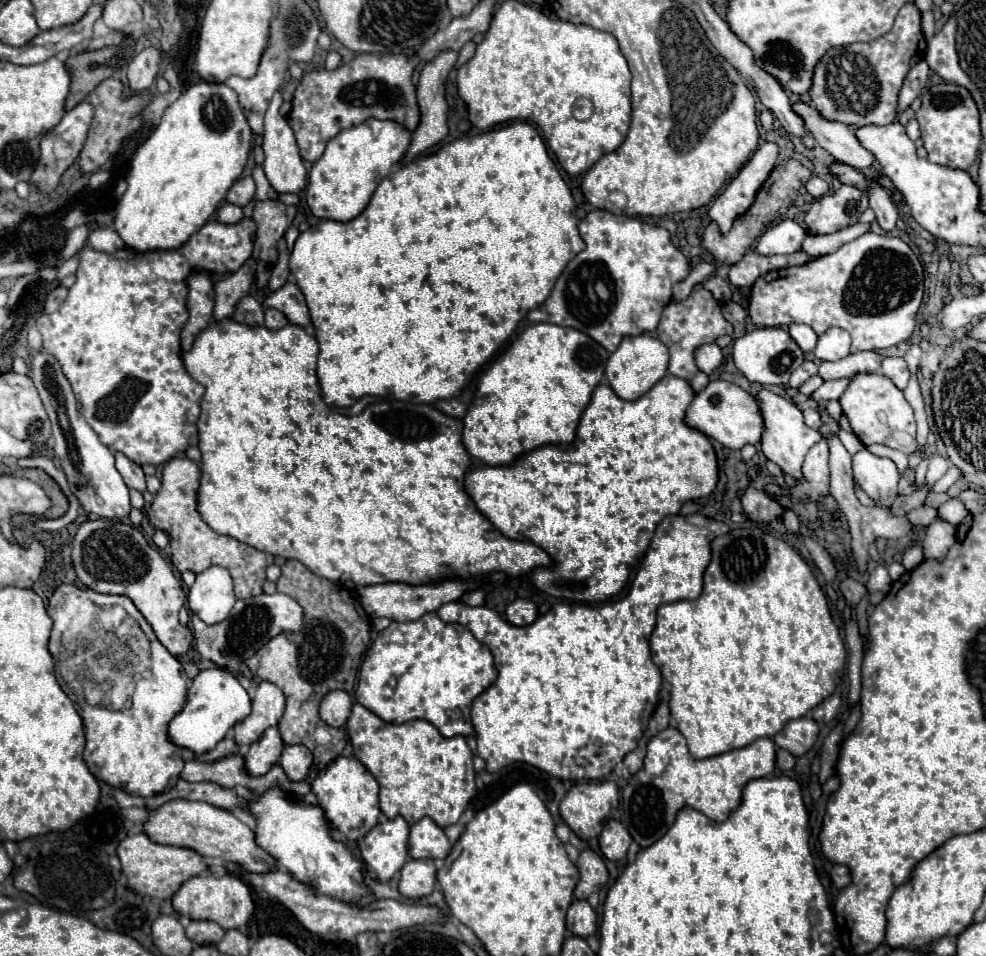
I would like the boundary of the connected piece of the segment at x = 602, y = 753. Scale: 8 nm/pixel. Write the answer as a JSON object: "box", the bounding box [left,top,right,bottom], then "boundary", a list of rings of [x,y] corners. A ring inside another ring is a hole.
{"box":[437,513,729,783],"boundary":[[[697,513],[687,517],[669,515],[657,525],[629,595],[611,605],[557,603],[545,615],[537,617],[535,623],[525,627],[507,623],[499,613],[487,607],[467,607],[461,603],[443,605],[437,615],[447,623],[469,627],[475,639],[491,649],[499,671],[497,681],[475,699],[471,709],[471,721],[477,731],[477,753],[487,763],[487,771],[497,773],[511,763],[527,763],[563,781],[585,783],[607,779],[611,769],[615,769],[627,753],[635,751],[635,743],[641,739],[649,721],[643,719],[643,711],[650,706],[652,709],[659,701],[662,676],[649,649],[657,609],[665,603],[693,601],[701,595],[703,573],[711,559],[711,541],[727,533],[729,527],[725,523],[715,523]]]}

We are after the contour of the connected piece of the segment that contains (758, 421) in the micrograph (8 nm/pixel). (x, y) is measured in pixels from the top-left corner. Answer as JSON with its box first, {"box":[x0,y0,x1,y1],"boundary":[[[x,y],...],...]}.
{"box":[685,381,765,449],"boundary":[[[709,381],[709,385],[697,393],[695,401],[687,409],[685,417],[687,425],[699,429],[707,437],[719,441],[729,449],[741,449],[751,443],[757,445],[765,431],[765,421],[761,419],[761,407],[757,407],[757,399],[729,381]]]}

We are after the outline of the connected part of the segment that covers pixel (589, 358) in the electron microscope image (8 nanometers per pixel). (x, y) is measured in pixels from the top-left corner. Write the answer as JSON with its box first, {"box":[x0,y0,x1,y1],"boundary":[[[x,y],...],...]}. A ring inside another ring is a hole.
{"box":[463,323,607,467],"boundary":[[[551,323],[529,325],[479,379],[473,405],[463,417],[463,443],[469,455],[485,465],[507,467],[537,447],[573,443],[579,417],[589,405],[593,389],[603,379],[607,359],[607,351],[589,335],[577,329],[559,327]]]}

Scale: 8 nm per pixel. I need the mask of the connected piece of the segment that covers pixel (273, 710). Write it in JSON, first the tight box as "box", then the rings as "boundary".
{"box":[233,681,285,745],"boundary":[[[261,681],[253,699],[253,711],[233,727],[233,737],[237,745],[255,743],[265,729],[275,727],[285,711],[285,695],[283,691],[269,683]]]}

